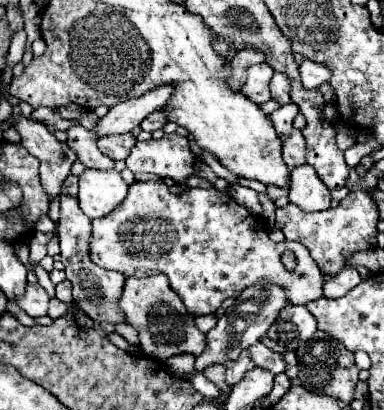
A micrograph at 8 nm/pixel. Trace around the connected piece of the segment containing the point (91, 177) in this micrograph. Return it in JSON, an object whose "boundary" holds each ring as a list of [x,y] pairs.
{"boundary":[[[86,168],[80,174],[78,202],[82,212],[92,220],[110,214],[126,198],[126,194],[128,184],[114,168],[110,170]]]}

